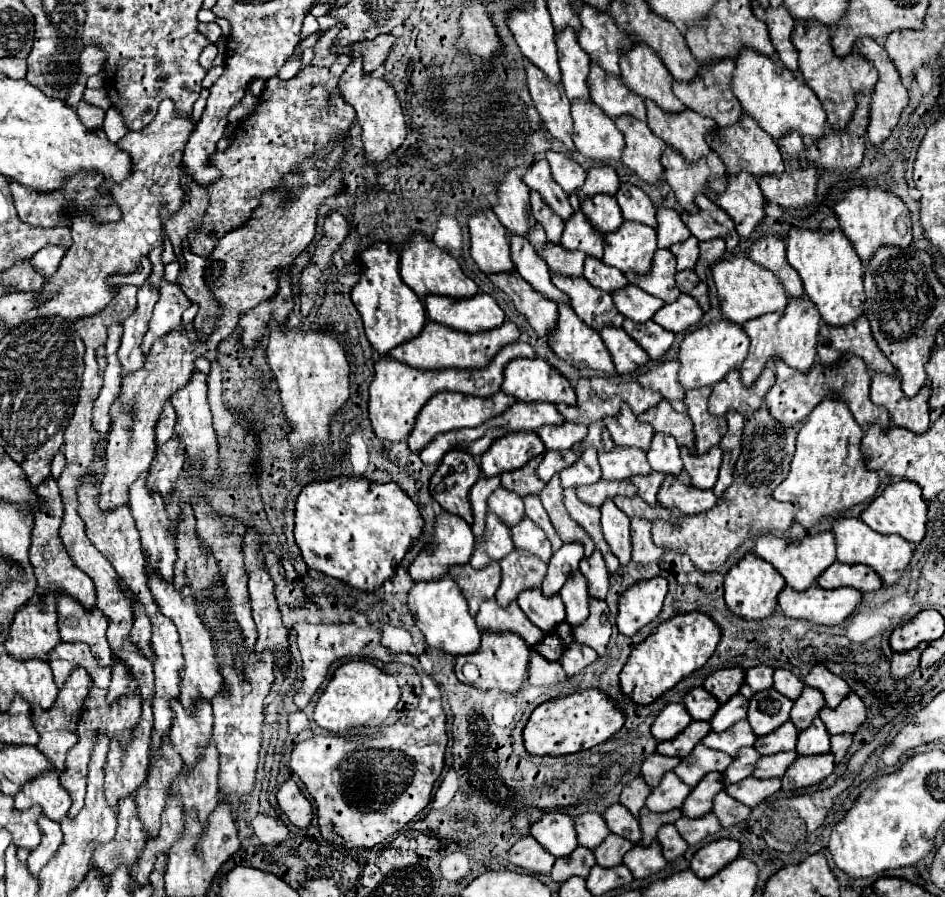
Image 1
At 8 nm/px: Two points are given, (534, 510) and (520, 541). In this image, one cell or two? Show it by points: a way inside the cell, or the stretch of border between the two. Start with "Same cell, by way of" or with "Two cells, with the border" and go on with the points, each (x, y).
Two cells, with the border (526, 517), (529, 517), (537, 526), (539, 526), (539, 528), (541, 528), (541, 530), (543, 530), (543, 532), (545, 532), (554, 551)

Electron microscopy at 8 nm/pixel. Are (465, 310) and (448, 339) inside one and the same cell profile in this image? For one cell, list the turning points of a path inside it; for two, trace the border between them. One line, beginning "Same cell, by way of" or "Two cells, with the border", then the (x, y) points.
Two cells, with the border (428, 319), (438, 322), (438, 325), (460, 330), (460, 333), (471, 334), (485, 333), (487, 330), (497, 329), (497, 326), (501, 326), (506, 319)

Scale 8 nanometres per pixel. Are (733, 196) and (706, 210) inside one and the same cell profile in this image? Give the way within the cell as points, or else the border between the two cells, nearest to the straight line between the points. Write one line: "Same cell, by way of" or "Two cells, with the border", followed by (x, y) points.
Two cells, with the border (706, 193), (733, 220), (735, 230), (741, 239)

